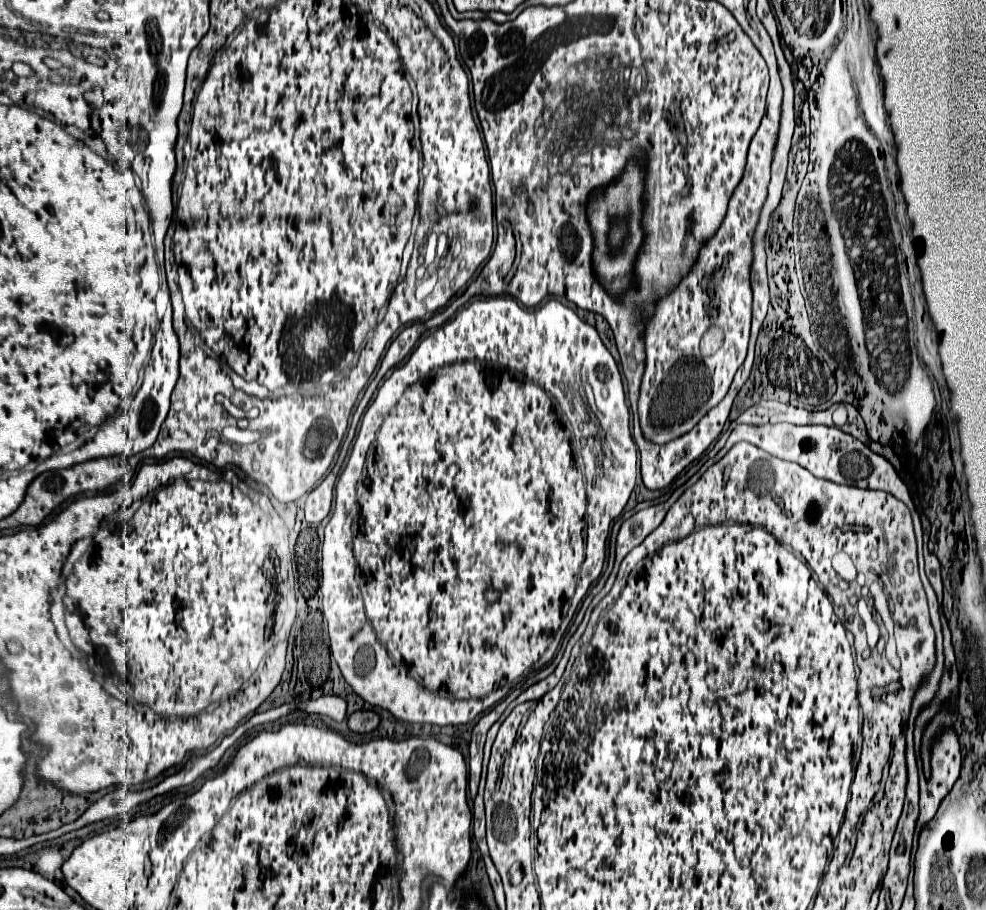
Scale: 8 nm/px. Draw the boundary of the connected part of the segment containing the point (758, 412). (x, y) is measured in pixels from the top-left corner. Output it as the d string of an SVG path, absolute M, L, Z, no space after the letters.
M761 401L757 405L753 405L751 409L747 409L737 421L743 423L753 423L753 425L765 425L765 423L779 423L779 421L787 421L793 425L833 425L833 415L835 405L825 409L825 411L805 411L799 407L793 407L789 403L779 403L779 401Z

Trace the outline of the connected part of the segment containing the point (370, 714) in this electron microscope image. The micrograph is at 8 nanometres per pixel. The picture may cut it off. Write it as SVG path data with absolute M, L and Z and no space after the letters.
M373 709L369 711L355 711L349 717L349 729L355 733L369 733L373 729L377 729L381 723L381 715Z

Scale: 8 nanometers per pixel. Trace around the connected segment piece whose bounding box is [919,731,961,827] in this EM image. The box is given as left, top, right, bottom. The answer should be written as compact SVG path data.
M947 731L937 739L933 747L931 779L927 785L921 785L919 827L925 827L935 817L943 797L953 789L955 781L959 779L959 771L961 771L959 741L953 731Z

